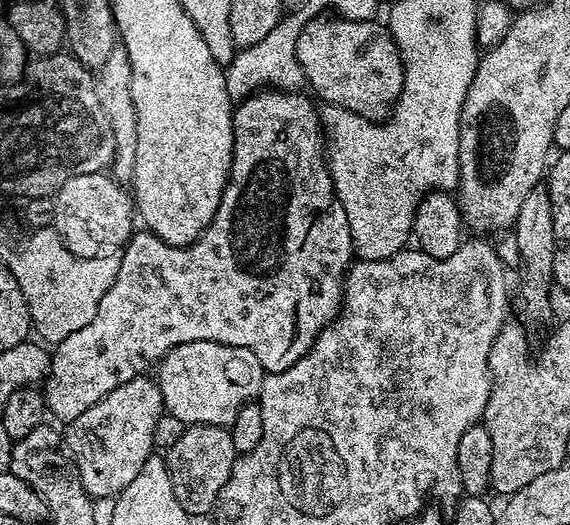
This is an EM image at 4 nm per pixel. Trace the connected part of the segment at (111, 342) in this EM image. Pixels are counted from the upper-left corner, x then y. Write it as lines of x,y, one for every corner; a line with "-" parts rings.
266,89
252,93
246,101
240,102
233,110
233,171
229,175
229,183
225,186
225,194
221,197
221,207
213,222
205,229
198,241
190,245
172,245
159,239
148,231
134,232
128,245
120,254
121,266
117,272
115,283
103,295
97,308
95,319
81,327
67,339
56,342
49,362
49,376
43,382
45,403
50,414
53,413
62,423
74,421
87,407
95,407
99,399
111,395
117,385
127,383
131,379
150,372
149,368
156,366
161,360
183,343
192,341
214,341
231,347
247,347
259,359
266,373
287,371
287,367
294,365
299,358
307,355
307,351
315,343
315,339
325,330
341,312
343,300
343,286
345,275
349,271
355,257
351,227
347,223
347,211
343,211
343,203
339,203
333,180
329,174
327,160
327,138
321,127
321,115
318,106
313,106
312,96
304,97
301,91
282,91
280,89

